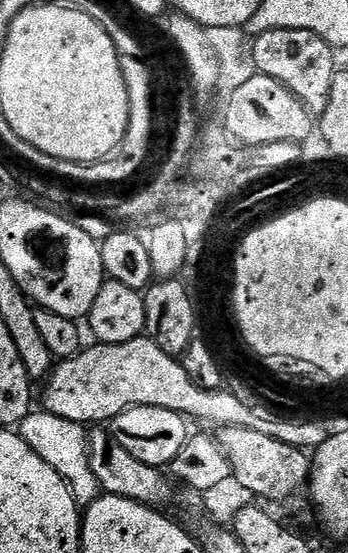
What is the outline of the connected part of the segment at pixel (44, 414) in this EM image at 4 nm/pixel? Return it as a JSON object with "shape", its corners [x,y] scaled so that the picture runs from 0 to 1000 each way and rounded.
{"shape":[[[126,740],[86,741],[83,752],[55,767],[55,783],[170,863],[181,863],[198,875],[204,892],[216,899],[224,917],[241,920],[293,893],[284,870],[273,870],[273,855],[261,855],[256,834],[256,790],[247,774],[216,761],[193,761],[181,754],[158,754]]]}

